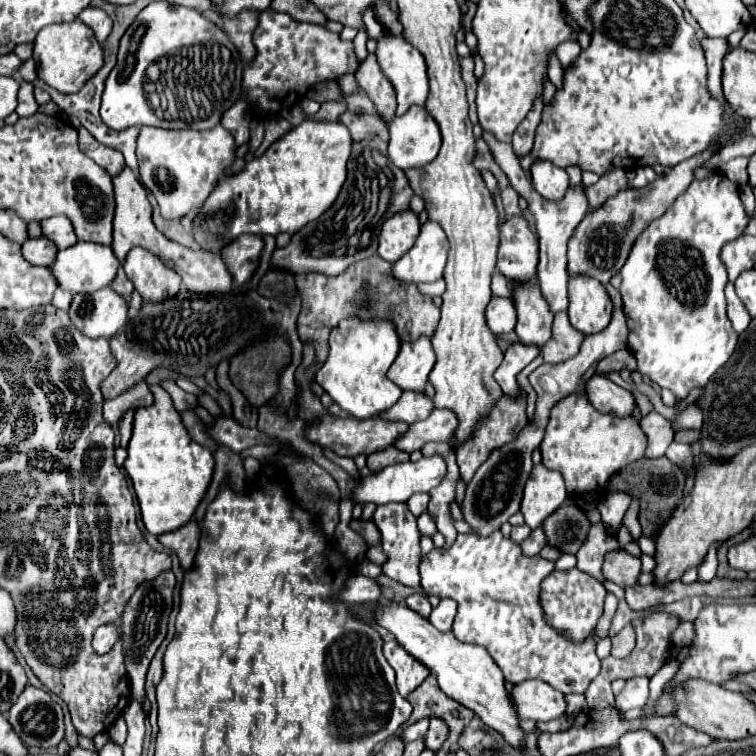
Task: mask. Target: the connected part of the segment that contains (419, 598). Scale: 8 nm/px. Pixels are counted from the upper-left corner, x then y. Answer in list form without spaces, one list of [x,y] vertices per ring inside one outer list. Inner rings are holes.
[[[413,593],[413,595],[409,595],[407,597],[407,605],[413,609],[413,611],[419,611],[419,615],[423,615],[423,617],[429,617],[429,613],[431,613],[431,603],[429,603],[429,599],[425,597],[425,595],[419,595],[419,593]]]

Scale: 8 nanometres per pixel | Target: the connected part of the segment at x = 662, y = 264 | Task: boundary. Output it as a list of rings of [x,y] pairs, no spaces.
[[[721,173],[701,181],[697,179],[685,195],[681,195],[671,209],[657,219],[657,223],[651,223],[651,227],[639,235],[627,263],[621,269],[623,283],[619,291],[629,325],[629,347],[637,359],[637,369],[643,377],[671,389],[677,395],[677,401],[683,401],[693,387],[705,385],[735,351],[737,333],[725,315],[723,289],[727,285],[727,271],[723,263],[719,263],[719,251],[725,243],[743,233],[749,219],[751,217],[745,213],[733,181]]]

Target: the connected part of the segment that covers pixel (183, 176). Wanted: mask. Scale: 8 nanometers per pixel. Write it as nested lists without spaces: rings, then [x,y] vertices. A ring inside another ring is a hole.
[[[221,125],[207,131],[141,127],[137,137],[137,159],[141,181],[155,195],[161,215],[165,219],[181,219],[193,205],[205,203],[223,169],[233,163],[235,141]]]

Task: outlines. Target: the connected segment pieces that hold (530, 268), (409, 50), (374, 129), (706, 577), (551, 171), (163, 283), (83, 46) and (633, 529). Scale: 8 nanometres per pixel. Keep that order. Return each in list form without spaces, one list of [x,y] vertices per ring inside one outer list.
[[[523,217],[507,219],[499,225],[501,241],[497,253],[497,269],[513,281],[527,281],[537,271],[537,237]]]
[[[373,11],[363,13],[363,23],[367,25],[369,37],[379,39],[375,55],[377,55],[377,61],[379,61],[383,73],[389,77],[389,81],[395,87],[395,93],[397,93],[397,111],[395,111],[395,115],[401,117],[403,113],[409,111],[411,105],[423,107],[425,101],[427,101],[427,95],[429,95],[429,79],[427,79],[427,69],[425,69],[423,55],[415,47],[411,47],[411,43],[407,43],[401,35],[383,33],[383,29],[379,29],[379,21],[375,19]]]
[[[345,111],[339,121],[347,125],[355,141],[363,141],[369,135],[381,135],[389,131],[389,125],[385,119],[381,119],[381,115],[355,115],[351,111]]]
[[[715,541],[715,543],[711,545],[711,549],[709,549],[709,553],[707,553],[705,561],[703,561],[703,565],[699,565],[699,579],[701,579],[701,581],[711,581],[711,579],[715,577],[717,565],[719,565],[719,561],[717,561],[717,551],[719,551],[719,547],[725,545],[725,543],[727,543],[727,541]]]
[[[535,161],[531,165],[533,175],[533,189],[547,201],[559,201],[563,199],[567,187],[569,187],[569,175],[565,169],[555,167],[549,161]]]
[[[131,249],[123,267],[145,303],[165,303],[179,293],[179,275],[149,251]]]
[[[73,21],[43,27],[35,37],[33,59],[37,61],[37,77],[41,81],[61,93],[75,93],[103,65],[103,49],[99,43],[95,43],[95,35],[85,23]]]
[[[633,500],[623,518],[623,524],[629,529],[635,541],[637,541],[642,535],[642,528],[638,521],[638,512],[639,502]]]

